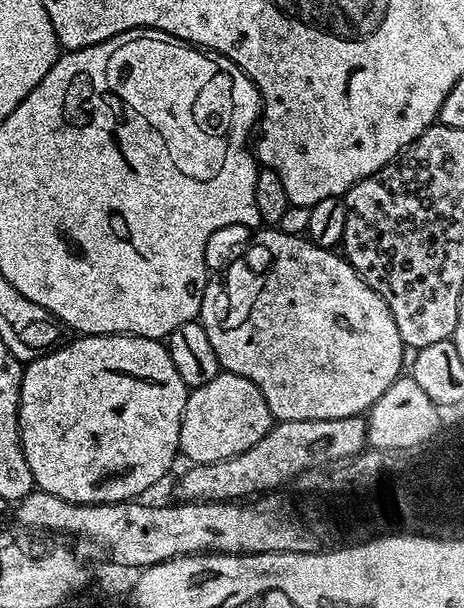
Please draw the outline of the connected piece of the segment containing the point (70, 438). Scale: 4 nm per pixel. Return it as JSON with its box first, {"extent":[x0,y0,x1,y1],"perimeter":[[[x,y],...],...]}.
{"extent":[20,336,189,504],"perimeter":[[[81,336],[68,345],[57,346],[36,360],[27,361],[20,387],[20,445],[30,466],[32,483],[46,494],[54,494],[75,504],[122,504],[135,501],[148,492],[172,468],[180,452],[180,423],[186,410],[189,387],[182,382],[174,362],[170,362],[167,347],[161,341],[141,336]]]}

